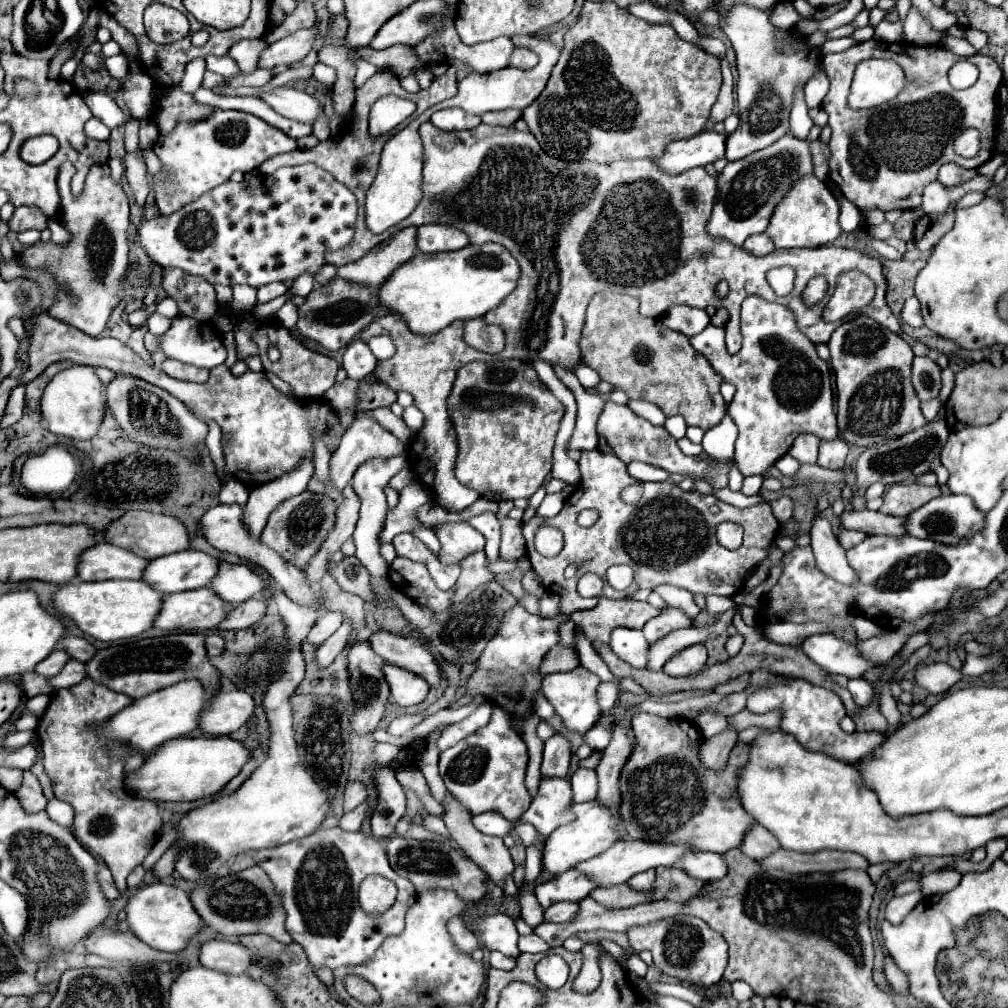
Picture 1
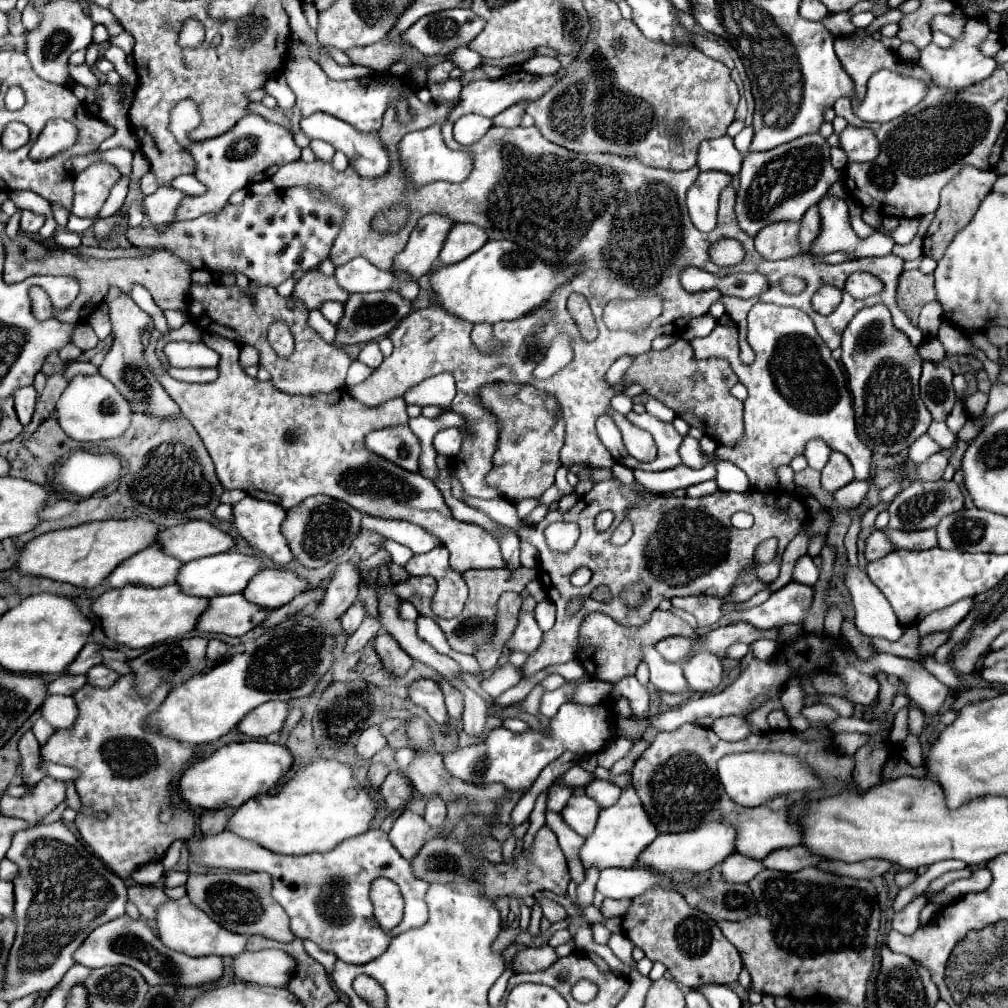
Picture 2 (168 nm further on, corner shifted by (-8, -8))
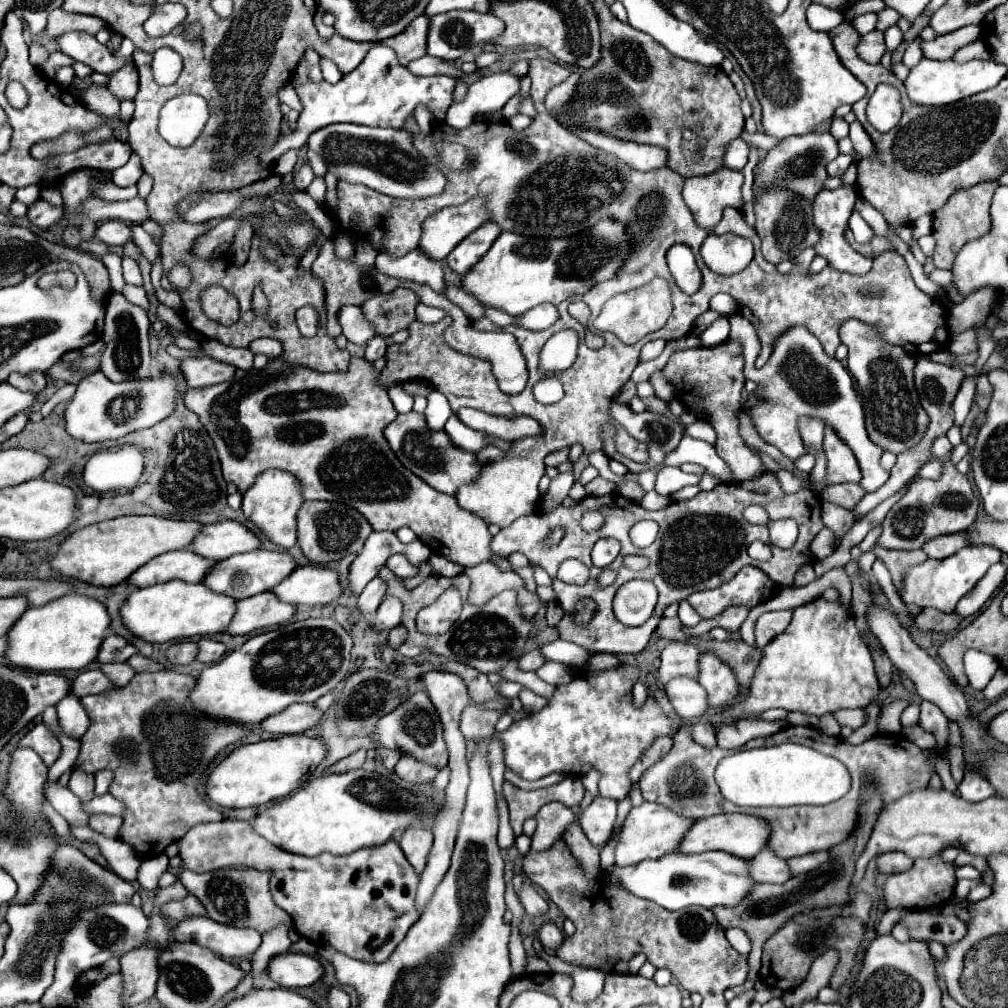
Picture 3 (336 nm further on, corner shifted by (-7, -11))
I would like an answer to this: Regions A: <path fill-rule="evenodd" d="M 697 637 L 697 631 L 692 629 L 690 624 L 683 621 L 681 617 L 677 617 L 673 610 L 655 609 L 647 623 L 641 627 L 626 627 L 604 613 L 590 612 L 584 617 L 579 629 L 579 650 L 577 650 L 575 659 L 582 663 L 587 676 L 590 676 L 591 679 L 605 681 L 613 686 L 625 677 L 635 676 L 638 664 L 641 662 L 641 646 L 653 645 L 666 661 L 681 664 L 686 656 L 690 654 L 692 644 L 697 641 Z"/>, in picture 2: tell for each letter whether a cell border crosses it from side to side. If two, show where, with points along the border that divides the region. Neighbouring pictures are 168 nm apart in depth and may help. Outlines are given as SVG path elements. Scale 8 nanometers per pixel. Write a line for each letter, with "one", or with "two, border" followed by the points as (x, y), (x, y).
A: two, border (692, 642), (687, 636), (671, 634), (661, 638), (655, 646)

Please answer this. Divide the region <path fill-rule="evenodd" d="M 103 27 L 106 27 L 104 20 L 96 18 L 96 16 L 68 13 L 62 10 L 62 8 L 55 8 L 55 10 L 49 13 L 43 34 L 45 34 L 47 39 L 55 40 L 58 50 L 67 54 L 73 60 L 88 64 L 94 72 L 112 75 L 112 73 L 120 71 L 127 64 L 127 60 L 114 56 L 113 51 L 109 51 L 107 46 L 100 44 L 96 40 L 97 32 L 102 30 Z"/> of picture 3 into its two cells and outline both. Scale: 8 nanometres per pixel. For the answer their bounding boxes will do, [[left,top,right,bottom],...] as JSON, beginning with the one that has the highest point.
[[43,8,106,41],[56,32,127,75]]

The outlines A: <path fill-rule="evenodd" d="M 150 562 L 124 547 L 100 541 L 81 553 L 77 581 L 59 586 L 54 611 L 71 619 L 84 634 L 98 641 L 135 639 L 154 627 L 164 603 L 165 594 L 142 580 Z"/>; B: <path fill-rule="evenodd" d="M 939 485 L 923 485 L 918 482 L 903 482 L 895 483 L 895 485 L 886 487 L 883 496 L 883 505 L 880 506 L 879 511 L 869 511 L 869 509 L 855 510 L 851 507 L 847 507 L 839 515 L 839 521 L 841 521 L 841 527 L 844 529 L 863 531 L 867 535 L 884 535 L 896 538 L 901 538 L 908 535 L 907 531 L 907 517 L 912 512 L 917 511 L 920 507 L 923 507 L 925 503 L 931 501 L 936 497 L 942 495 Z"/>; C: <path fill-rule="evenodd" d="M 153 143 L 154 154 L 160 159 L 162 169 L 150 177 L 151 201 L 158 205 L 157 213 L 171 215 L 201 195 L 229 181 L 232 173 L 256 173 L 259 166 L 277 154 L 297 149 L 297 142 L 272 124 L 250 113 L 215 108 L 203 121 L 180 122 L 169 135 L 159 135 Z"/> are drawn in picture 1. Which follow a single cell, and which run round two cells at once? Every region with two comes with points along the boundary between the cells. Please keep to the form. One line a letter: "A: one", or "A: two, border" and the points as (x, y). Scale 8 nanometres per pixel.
A: two, border (141, 580), (105, 579), (77, 581)
B: two, border (878, 512), (894, 516), (904, 516), (906, 518)
C: one

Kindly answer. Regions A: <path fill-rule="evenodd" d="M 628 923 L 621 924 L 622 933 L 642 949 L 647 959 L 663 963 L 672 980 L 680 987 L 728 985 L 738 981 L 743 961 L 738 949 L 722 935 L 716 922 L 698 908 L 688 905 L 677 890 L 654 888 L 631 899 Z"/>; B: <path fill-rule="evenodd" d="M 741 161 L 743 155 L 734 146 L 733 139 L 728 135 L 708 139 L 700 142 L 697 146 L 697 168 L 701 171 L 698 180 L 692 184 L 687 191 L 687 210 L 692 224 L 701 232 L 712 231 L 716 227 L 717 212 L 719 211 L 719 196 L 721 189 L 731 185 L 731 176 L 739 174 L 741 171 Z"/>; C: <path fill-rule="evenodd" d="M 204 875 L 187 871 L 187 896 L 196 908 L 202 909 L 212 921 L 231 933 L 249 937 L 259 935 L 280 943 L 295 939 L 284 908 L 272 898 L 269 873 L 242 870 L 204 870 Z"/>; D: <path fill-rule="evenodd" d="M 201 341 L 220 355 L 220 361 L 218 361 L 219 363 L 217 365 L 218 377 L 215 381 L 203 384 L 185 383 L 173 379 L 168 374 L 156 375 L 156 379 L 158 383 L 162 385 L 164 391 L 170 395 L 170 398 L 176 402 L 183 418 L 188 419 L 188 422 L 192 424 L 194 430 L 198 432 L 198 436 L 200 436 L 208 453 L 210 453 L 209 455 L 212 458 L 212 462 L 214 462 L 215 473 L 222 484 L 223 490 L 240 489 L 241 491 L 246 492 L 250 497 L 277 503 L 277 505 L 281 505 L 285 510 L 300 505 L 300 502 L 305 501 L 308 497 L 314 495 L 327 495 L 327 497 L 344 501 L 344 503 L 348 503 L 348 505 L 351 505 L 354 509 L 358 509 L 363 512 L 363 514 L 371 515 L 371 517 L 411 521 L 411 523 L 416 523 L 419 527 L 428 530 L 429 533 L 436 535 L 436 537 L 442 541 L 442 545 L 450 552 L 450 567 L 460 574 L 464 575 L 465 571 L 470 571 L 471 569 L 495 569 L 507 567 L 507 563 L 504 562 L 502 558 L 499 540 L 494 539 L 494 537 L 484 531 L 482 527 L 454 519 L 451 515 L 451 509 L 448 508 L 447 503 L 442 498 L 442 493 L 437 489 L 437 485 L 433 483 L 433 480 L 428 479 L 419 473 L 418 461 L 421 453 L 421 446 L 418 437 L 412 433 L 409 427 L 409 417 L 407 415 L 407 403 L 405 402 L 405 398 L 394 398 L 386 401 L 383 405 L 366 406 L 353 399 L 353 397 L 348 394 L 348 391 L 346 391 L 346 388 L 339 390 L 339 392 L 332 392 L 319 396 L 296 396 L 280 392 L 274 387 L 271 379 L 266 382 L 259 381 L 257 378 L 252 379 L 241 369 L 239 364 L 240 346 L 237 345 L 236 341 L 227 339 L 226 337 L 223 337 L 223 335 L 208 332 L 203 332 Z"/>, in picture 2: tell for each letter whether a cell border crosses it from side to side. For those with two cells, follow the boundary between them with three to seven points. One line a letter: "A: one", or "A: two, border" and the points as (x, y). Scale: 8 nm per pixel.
A: one
B: two, border (701, 172), (721, 171), (731, 175)
C: one
D: two, border (408, 426), (372, 430), (364, 437), (363, 443), (369, 452), (418, 472)

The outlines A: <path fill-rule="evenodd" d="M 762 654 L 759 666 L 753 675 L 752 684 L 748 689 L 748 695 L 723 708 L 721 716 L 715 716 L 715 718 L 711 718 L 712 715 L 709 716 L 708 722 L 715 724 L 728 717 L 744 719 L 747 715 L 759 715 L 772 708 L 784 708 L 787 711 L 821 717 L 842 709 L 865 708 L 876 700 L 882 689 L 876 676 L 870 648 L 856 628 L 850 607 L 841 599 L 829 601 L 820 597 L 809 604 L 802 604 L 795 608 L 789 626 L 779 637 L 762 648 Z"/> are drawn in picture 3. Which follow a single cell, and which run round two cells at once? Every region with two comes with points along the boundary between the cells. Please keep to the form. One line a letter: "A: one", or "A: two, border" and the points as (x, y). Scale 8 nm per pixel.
A: one

